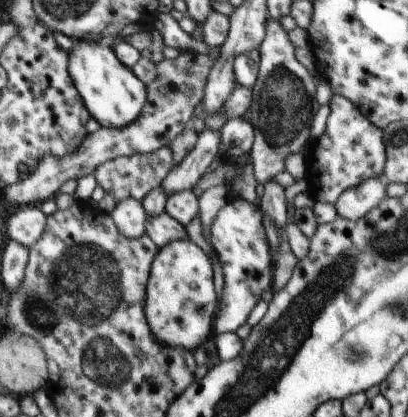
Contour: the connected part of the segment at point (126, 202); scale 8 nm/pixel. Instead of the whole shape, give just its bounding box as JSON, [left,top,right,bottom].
[110,198,148,239]

